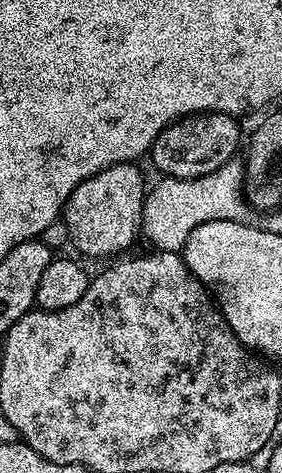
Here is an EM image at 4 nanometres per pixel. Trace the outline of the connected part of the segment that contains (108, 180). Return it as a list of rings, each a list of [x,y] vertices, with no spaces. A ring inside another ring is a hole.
[[[121,162],[104,168],[80,183],[68,196],[60,218],[66,222],[70,242],[83,254],[83,259],[113,259],[126,252],[121,250],[128,249],[133,244],[134,237],[139,237],[142,204],[148,193],[148,182],[142,179],[142,174],[136,167],[134,162]]]

